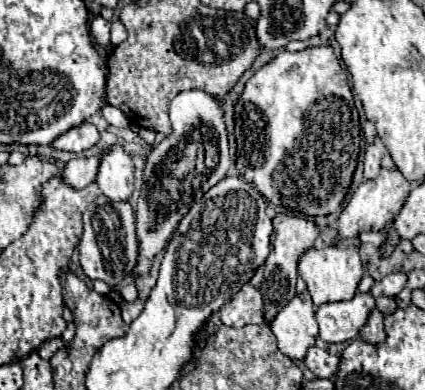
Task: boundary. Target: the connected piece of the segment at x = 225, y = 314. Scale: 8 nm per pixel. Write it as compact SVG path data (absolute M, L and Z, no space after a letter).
M245 283L231 299L219 309L221 321L229 327L245 327L249 323L265 323L263 315L263 295L251 283Z

